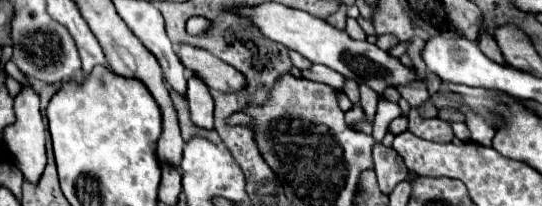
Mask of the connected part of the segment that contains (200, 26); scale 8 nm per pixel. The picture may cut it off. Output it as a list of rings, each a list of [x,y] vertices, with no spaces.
[[[191,17],[191,19],[187,21],[187,31],[189,31],[191,35],[203,35],[203,33],[209,31],[211,25],[213,25],[213,21],[209,21],[207,17]]]

